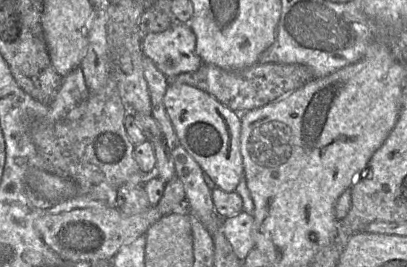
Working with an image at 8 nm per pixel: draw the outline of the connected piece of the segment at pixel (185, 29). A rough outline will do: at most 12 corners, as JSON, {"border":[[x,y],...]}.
{"border":[[191,26],[143,34],[141,50],[167,78],[198,70]]}

